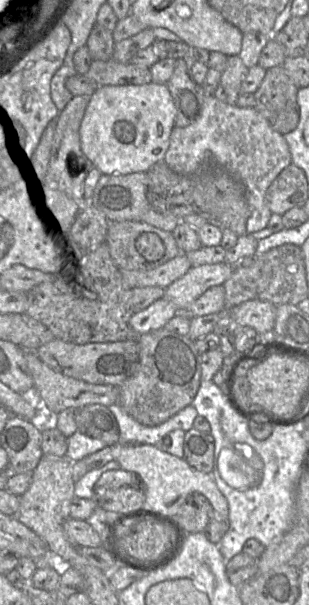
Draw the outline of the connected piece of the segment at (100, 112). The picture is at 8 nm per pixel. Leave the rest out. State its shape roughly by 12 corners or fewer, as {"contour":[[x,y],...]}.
{"contour":[[167,84],[99,86],[81,147],[103,174],[164,160]]}

